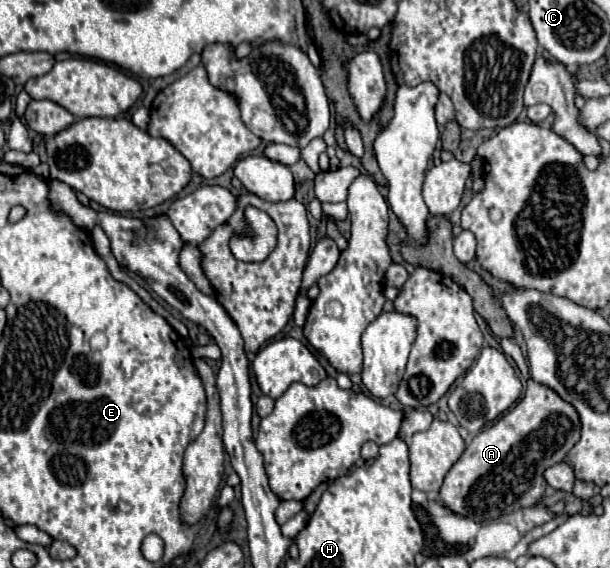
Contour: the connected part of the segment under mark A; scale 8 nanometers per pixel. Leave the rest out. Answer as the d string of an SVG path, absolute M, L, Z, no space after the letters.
M529 379L521 401L491 427L483 429L465 449L461 459L449 469L439 491L441 501L455 515L469 517L473 521L489 521L523 507L533 507L543 497L543 491L547 487L547 481L543 477L545 469L565 461L569 449L579 441L579 437L581 421L577 417L577 409L573 409L573 405L561 399L559 393L553 393L553 389L549 389L547 385Z

